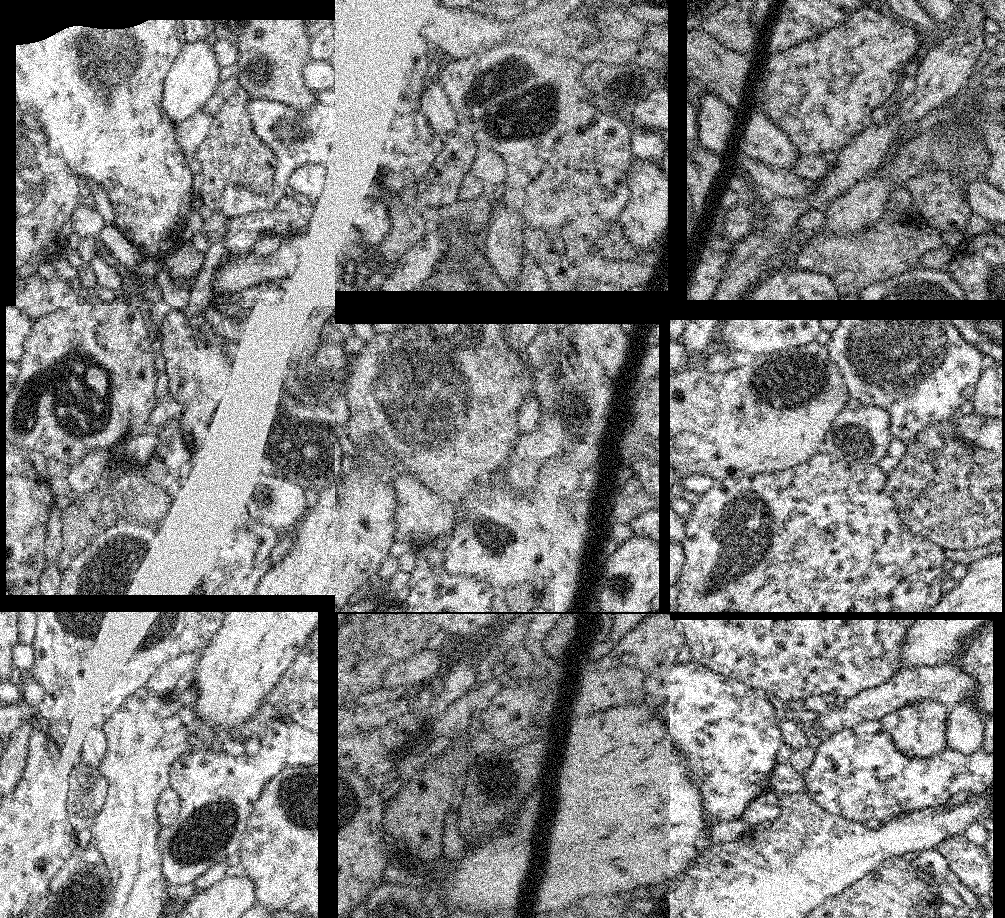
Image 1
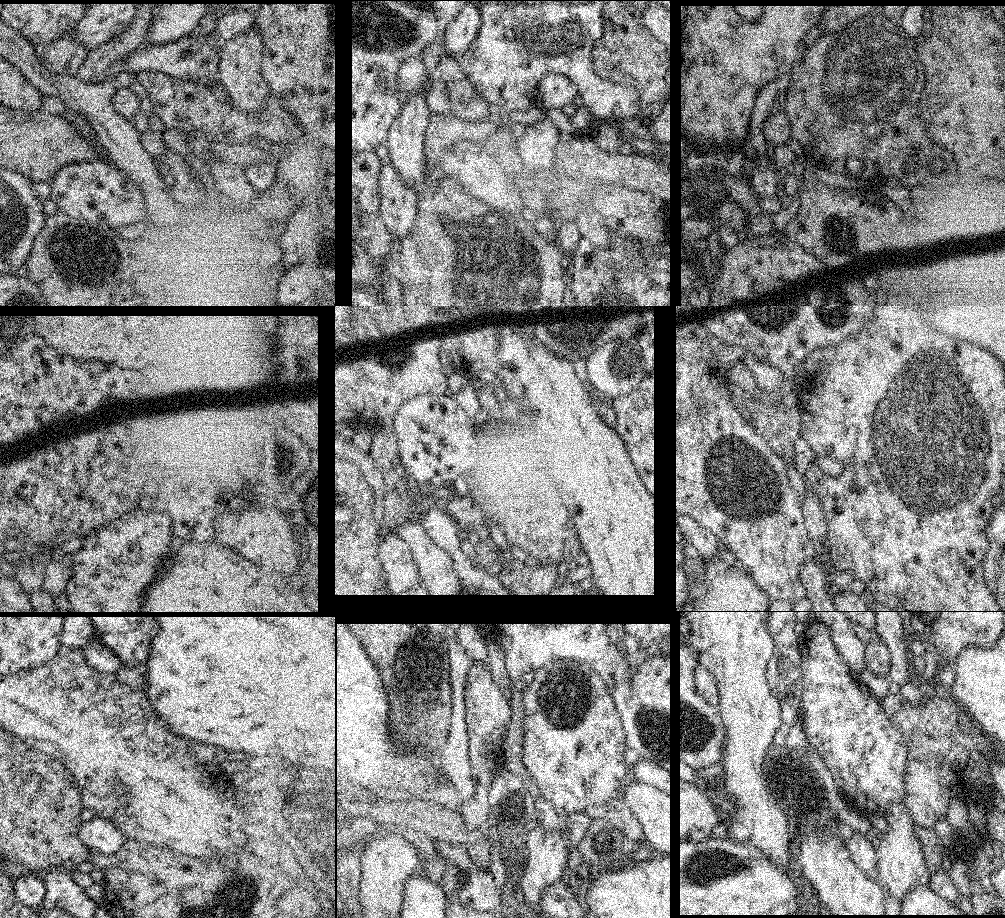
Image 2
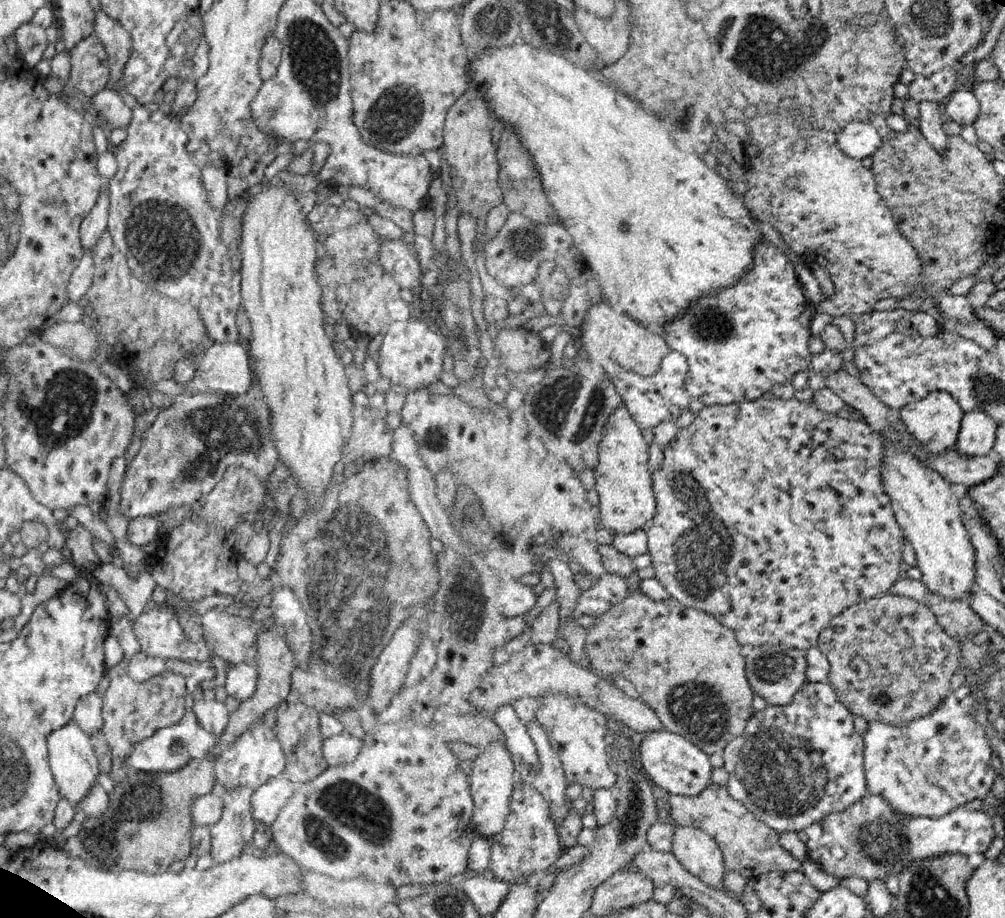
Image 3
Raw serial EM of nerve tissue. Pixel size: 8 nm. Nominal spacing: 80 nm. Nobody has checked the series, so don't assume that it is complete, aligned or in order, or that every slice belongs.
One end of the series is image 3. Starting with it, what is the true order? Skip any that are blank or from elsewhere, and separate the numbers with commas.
3, 1, 2

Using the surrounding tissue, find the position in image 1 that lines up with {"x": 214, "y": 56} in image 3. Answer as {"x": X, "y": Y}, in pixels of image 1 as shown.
{"x": 112, "y": 799}

